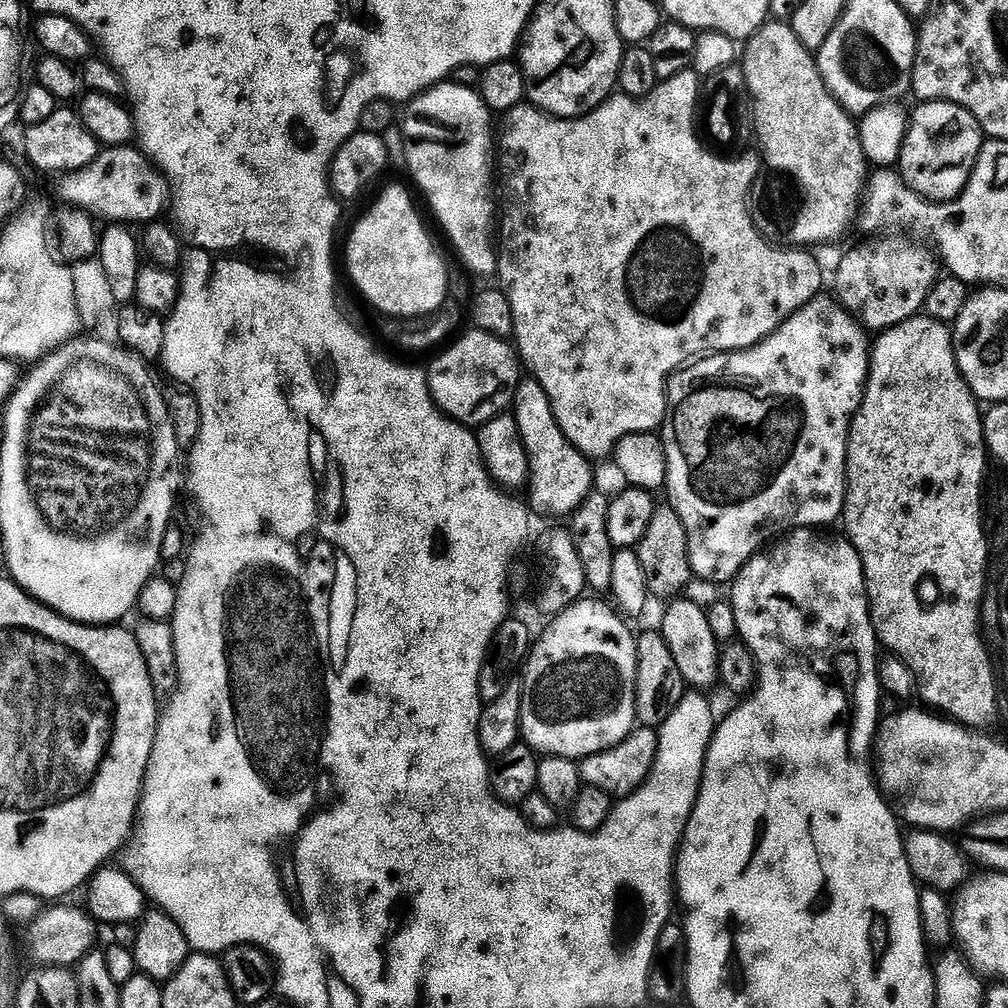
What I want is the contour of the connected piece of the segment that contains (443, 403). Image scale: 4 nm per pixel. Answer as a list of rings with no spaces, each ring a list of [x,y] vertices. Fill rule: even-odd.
[[[475,326],[469,327],[469,329],[469,332],[457,344],[449,343],[443,349],[445,352],[432,365],[427,365],[426,371],[428,373],[428,389],[437,408],[445,416],[457,420],[459,424],[479,426],[501,415],[513,403],[516,388],[522,381],[522,374],[520,374],[520,372],[522,373],[522,361],[515,347],[507,339],[484,332]]]

